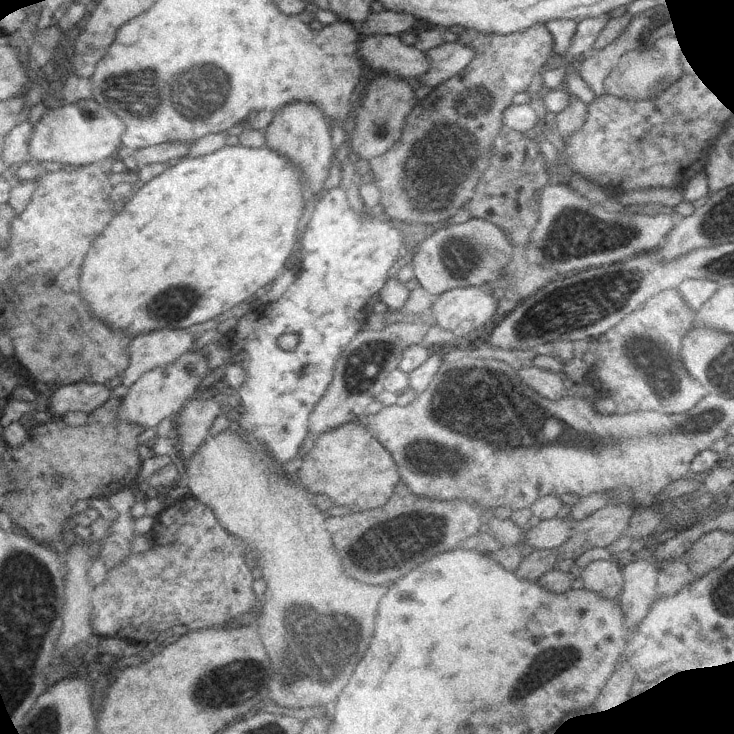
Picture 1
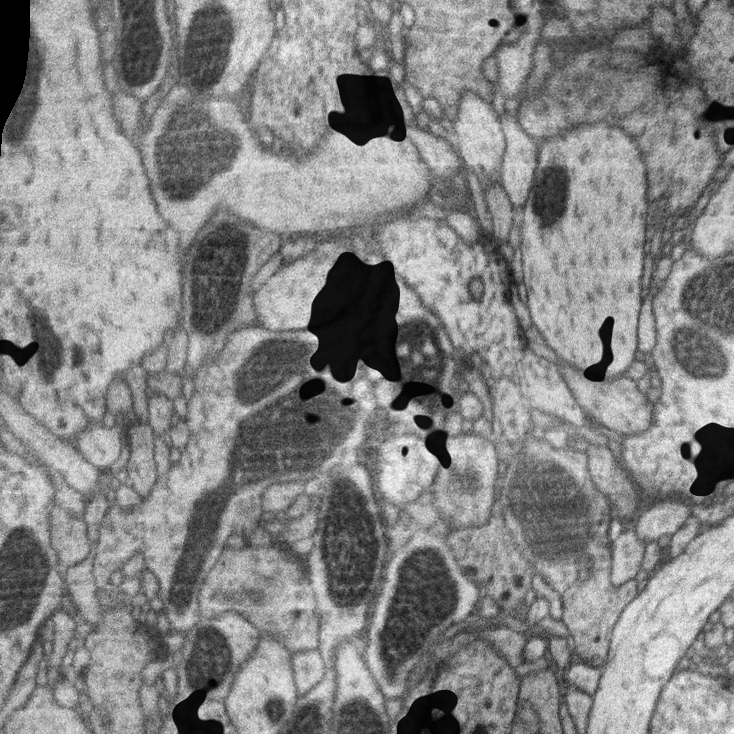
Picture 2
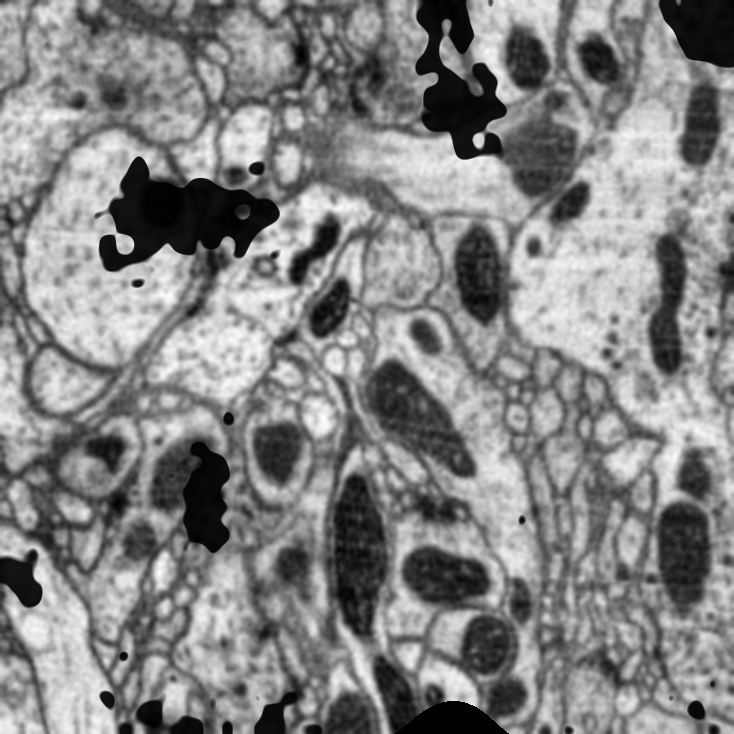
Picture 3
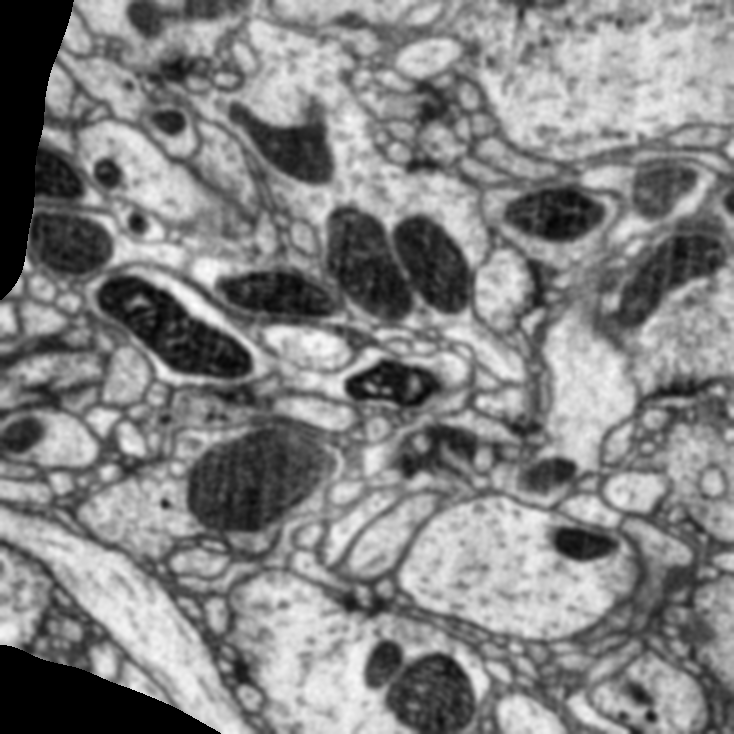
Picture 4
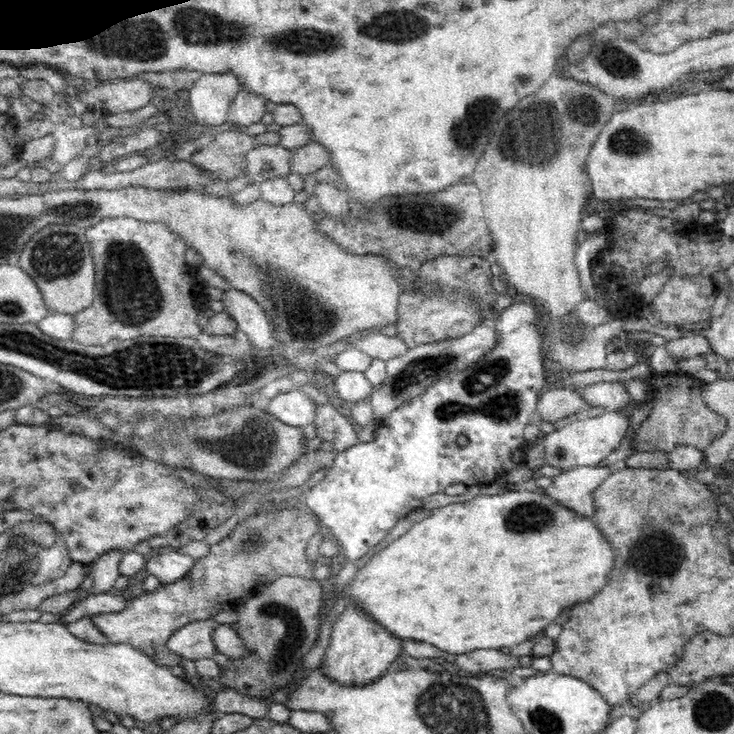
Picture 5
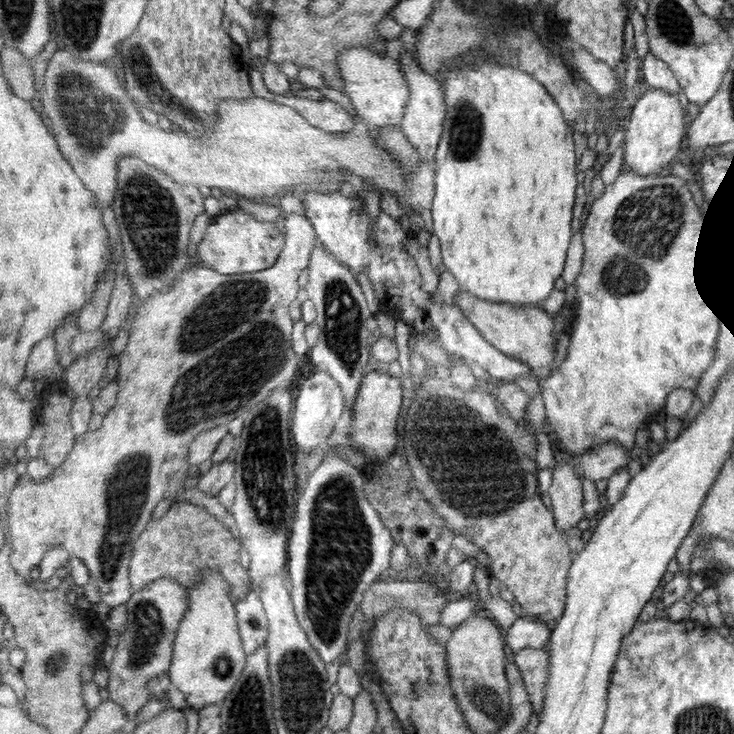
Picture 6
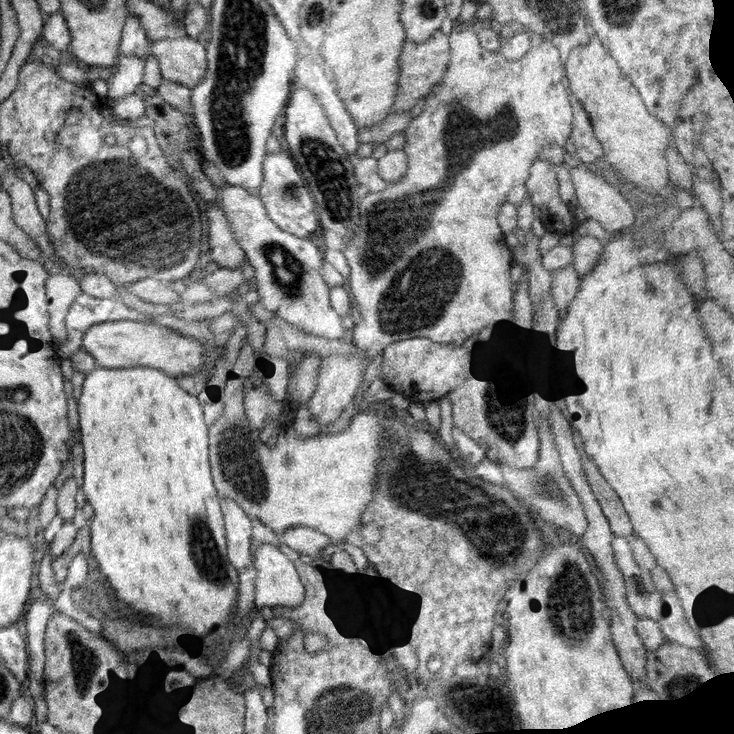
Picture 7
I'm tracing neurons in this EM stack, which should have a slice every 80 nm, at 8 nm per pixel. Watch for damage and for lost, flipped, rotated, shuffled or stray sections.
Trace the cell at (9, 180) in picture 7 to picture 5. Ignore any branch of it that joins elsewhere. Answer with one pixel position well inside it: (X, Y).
(194, 643)

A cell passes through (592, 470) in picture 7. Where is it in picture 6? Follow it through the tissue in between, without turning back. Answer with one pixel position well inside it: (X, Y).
(18, 69)

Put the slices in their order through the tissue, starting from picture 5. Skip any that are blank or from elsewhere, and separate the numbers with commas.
5, 3, 1, 2, 6, 4, 7

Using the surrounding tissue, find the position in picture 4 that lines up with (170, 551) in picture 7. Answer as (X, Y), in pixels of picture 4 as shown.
(577, 576)

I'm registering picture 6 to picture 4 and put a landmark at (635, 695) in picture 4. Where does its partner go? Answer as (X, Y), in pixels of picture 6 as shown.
(594, 25)

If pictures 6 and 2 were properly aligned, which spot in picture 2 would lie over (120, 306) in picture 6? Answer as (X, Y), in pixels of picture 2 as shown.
(179, 348)

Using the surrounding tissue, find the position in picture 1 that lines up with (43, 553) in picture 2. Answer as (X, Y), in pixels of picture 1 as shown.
(732, 571)

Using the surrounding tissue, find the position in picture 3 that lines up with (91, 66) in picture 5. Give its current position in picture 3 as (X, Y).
(657, 582)

